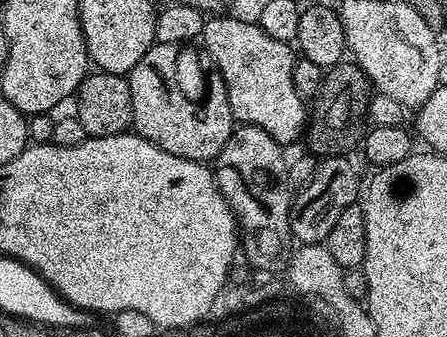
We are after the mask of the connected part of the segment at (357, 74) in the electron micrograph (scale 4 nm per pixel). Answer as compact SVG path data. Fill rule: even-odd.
M344 60L339 63L337 66L332 66L330 69L326 71L323 75L323 85L319 87L318 94L314 95L313 102L315 102L315 107L312 105L309 110L308 115L308 124L305 128L305 143L307 142L308 151L319 158L324 157L342 157L352 153L351 150L355 147L355 149L362 143L364 136L367 131L367 121L368 121L368 106L371 102L371 97L373 95L373 87L371 85L371 81L367 79L367 74L362 70L361 67L356 66L354 61Z

